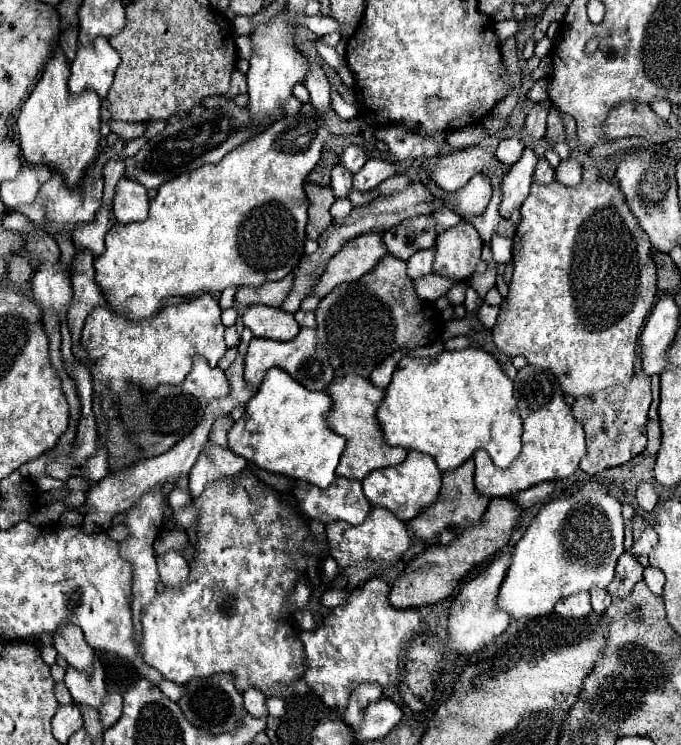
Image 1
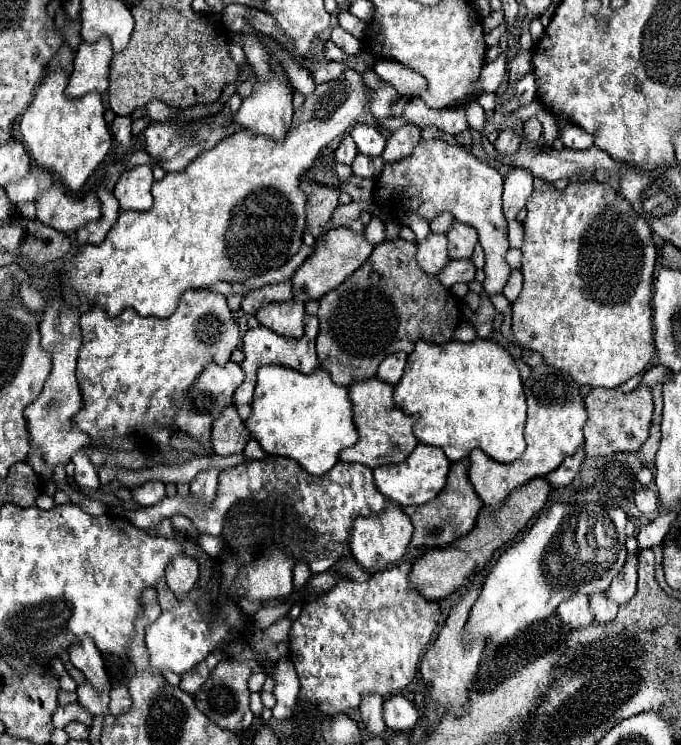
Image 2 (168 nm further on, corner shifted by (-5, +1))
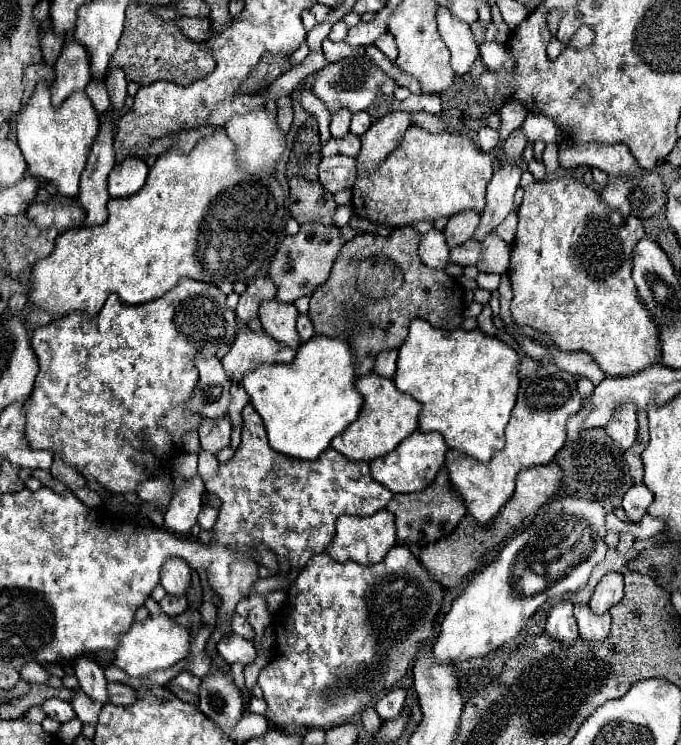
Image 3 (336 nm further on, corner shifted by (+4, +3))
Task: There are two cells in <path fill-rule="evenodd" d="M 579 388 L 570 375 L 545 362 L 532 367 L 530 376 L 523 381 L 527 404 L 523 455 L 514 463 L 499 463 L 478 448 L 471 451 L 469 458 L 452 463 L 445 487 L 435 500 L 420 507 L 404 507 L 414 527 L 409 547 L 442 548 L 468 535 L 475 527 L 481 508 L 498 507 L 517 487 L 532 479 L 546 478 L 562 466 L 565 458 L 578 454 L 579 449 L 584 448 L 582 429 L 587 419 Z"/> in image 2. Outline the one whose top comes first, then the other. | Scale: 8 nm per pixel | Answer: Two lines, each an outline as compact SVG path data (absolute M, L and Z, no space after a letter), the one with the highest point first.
M545 362L532 367L530 376L523 381L527 404L524 428L526 448L523 455L511 464L494 461L479 448L469 455L469 481L484 506L498 507L514 489L530 483L532 479L546 478L547 474L562 466L565 458L578 454L579 449L584 448L582 429L587 410L579 388L570 375Z
M468 458L452 463L445 487L435 500L420 507L404 507L405 514L409 516L414 527L410 548L417 547L424 550L442 548L453 543L456 539L468 535L473 530L478 520L479 511L484 507L484 504L469 481L469 467Z

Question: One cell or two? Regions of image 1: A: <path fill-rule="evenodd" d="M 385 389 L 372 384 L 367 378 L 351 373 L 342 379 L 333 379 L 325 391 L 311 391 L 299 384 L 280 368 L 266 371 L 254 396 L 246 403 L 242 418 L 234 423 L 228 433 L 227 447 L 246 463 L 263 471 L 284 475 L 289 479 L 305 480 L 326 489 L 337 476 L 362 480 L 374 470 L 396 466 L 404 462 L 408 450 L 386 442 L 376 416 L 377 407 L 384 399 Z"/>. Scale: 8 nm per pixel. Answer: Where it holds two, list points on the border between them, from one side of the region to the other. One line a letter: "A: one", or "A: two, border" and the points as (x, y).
A: two, border (326, 390), (331, 398), (327, 423), (345, 439), (336, 466), (337, 474)

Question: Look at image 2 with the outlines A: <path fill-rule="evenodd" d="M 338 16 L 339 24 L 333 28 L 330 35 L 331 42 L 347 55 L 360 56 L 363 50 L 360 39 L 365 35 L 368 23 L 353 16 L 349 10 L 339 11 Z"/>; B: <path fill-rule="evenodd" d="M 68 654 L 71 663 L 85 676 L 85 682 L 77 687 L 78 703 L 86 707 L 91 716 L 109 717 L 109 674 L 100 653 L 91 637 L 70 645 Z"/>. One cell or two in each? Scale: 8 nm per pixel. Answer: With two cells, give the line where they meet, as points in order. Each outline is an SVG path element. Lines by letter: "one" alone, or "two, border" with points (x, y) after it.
A: two, border (338, 26), (340, 25), (359, 40)
B: two, border (86, 679), (96, 689), (108, 687)

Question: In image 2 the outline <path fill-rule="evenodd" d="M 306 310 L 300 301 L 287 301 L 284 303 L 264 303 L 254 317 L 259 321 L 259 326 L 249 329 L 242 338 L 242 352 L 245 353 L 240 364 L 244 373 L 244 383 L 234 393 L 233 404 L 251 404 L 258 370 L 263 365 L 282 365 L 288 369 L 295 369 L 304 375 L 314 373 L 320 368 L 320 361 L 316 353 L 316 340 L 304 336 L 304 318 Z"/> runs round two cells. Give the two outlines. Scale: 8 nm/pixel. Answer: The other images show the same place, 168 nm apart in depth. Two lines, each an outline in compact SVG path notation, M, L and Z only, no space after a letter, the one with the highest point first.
M300 301L284 303L264 303L254 317L260 325L282 337L298 338L304 336L304 318L306 310Z
M260 324L245 333L240 348L245 353L245 359L240 364L244 373L244 383L234 393L232 401L234 406L239 406L243 403L251 404L256 389L258 370L263 365L282 365L288 369L295 369L295 371L304 373L304 375L314 373L320 368L320 361L316 353L316 340L307 338L307 336L298 338L282 337Z

